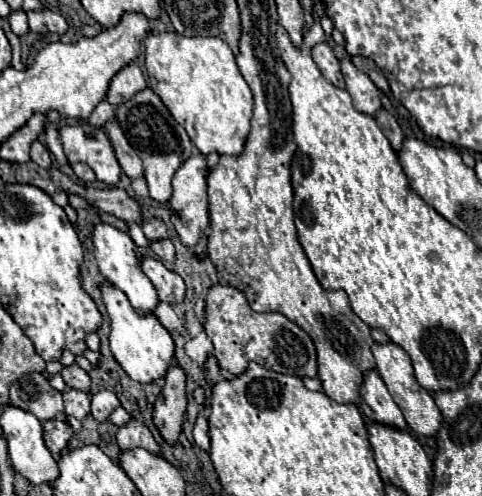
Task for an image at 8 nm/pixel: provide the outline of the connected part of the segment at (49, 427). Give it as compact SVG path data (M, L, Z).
M58 416L58 418L52 418L52 420L44 420L42 426L44 426L44 442L46 442L48 450L52 454L60 454L70 442L72 426L66 422L64 416Z

